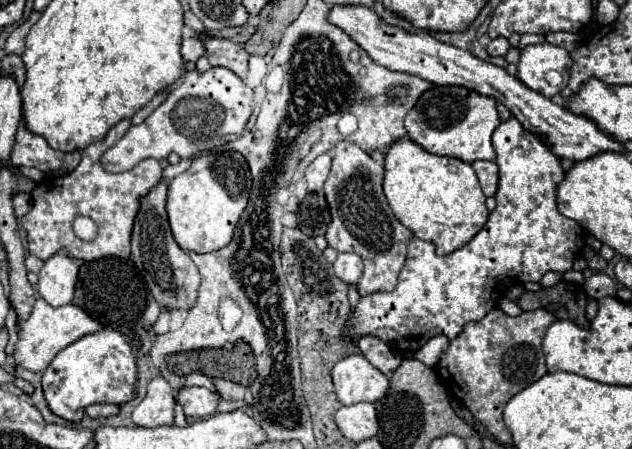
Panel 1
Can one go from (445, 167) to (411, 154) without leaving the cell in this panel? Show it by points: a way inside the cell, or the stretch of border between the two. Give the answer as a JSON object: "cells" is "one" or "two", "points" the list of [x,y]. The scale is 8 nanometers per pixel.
{"cells":"one","points":[[424,164]]}

